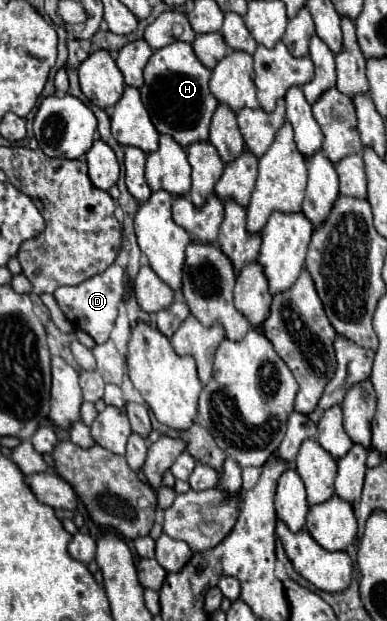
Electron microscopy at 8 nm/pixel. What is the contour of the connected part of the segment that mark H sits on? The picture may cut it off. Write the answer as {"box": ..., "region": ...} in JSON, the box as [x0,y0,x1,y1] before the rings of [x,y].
{"box":[140,41,218,147],"region":[[[174,41],[152,53],[144,67],[144,85],[140,87],[140,93],[158,133],[172,135],[184,147],[196,141],[208,141],[210,119],[218,107],[216,97],[208,89],[208,79],[210,69],[198,61],[190,43]]]}

